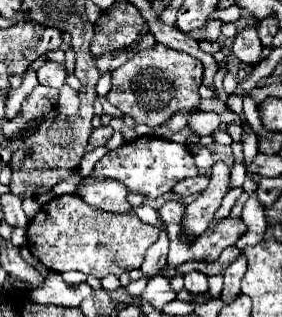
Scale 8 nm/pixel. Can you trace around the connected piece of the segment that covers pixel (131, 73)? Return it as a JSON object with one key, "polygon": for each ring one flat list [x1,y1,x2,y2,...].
{"polygon":[[161,43,151,49,137,51,127,63,123,63,111,75,111,91,107,101,121,113,131,115,137,123,147,127,163,125,179,109,193,109,199,105,199,85,203,77,203,65,195,57,169,49]]}

